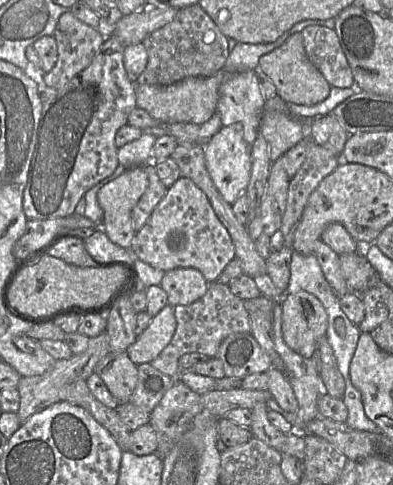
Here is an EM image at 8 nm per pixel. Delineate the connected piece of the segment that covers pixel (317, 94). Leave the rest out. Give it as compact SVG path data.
M301 33L291 35L284 44L259 59L258 69L267 75L277 89L277 95L287 104L312 106L324 101L331 85L308 59Z

